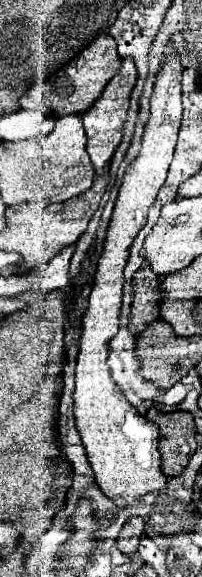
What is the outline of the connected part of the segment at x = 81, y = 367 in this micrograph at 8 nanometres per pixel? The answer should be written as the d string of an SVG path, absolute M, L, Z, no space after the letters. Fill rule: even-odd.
M168 44L168 54L162 66L162 72L158 74L158 80L154 84L154 92L150 98L150 122L144 128L144 138L142 138L142 150L140 156L132 162L128 174L124 176L114 212L112 212L112 220L106 232L106 240L102 246L102 252L98 256L98 264L96 264L96 274L94 274L94 282L92 282L92 292L88 296L88 308L84 312L82 318L82 336L80 336L80 352L78 352L78 360L76 360L76 392L74 392L74 414L76 414L76 428L82 436L82 442L86 446L88 452L88 460L92 464L94 476L96 476L96 484L100 486L100 490L114 500L114 504L118 508L128 508L134 506L138 502L138 498L150 494L150 492L158 492L166 488L166 476L160 472L160 452L158 452L158 428L152 420L144 418L124 396L122 388L112 380L110 368L106 366L108 360L108 342L116 336L118 328L120 328L120 306L122 306L122 286L124 286L124 268L128 264L130 258L130 246L136 238L136 234L144 228L146 220L148 220L148 210L156 200L158 190L162 188L164 180L166 180L166 172L168 172L168 164L172 162L172 152L176 146L176 136L178 136L178 126L180 126L180 118L182 118L182 100L180 100L180 74L182 74L182 66L178 62L178 54L174 54L172 44Z

